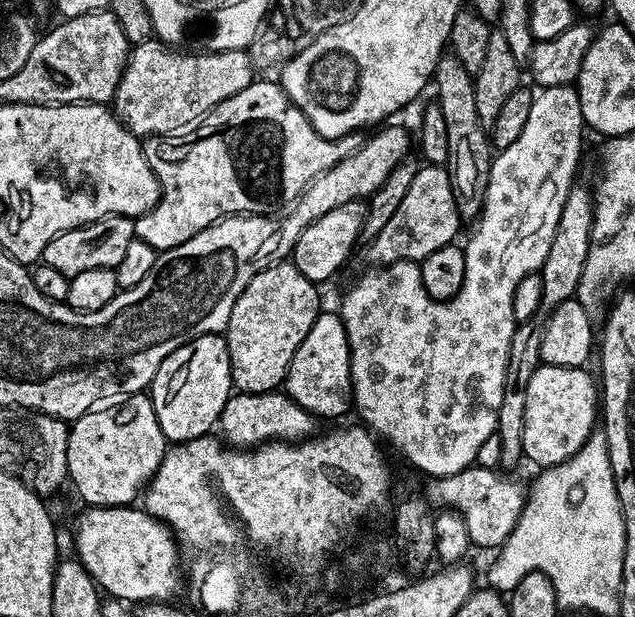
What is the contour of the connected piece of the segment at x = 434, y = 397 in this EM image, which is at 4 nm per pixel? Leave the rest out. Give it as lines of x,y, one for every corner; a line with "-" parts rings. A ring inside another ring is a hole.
570,84
565,86
553,86
552,88
544,88
534,93
535,101
532,108
529,109
529,122
525,122
525,130
521,130
521,135
517,138
517,142
513,142
513,146
502,149
492,159
491,169
489,170
489,186
485,190
485,202
483,203
483,209
479,212
478,216
473,222
475,227
475,237
472,238
468,244
465,244
463,253
467,261
465,262
465,282
461,286
461,290
452,300
435,300
425,290
425,286
421,282
421,270
419,264
413,260
398,260
392,264
384,264
382,266
372,267
371,272
367,272
351,289
347,292
347,297
343,300
343,308
341,307
341,315
343,317
343,325
345,326
345,334
349,338
349,350
351,351
351,395
353,397
353,408
359,416
364,425
372,433
385,436
399,451
403,452
403,456
412,464
415,468
420,468
424,472
424,477
438,478
440,476
452,476
457,474
461,470
472,467
475,464
477,458
477,450
481,450
481,446
485,442
485,438
496,435
495,427
497,426
497,414
501,410
501,394
505,394
505,362
509,362
509,342
513,342
513,330
517,323
515,315
513,314
513,290
517,290
517,282
521,282
521,278
525,278
529,274
538,272
542,268
545,262
545,254
549,254
549,246
553,246
553,234
557,230
557,218
561,218
561,206
565,206
565,198
569,194
569,190
576,183
577,177
575,177
575,171
579,168
579,155
583,152
583,132
585,133
585,125
583,123
583,115
581,114
581,102
579,101
579,93

